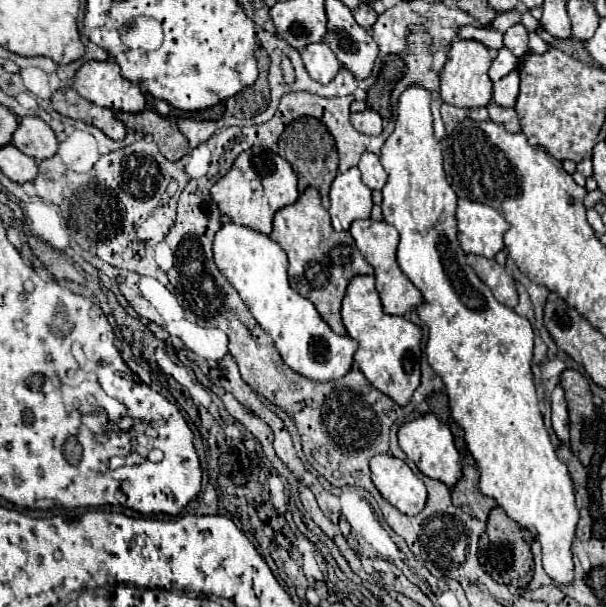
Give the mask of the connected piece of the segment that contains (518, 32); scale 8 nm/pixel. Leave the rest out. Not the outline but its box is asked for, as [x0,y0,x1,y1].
[504,24,528,56]

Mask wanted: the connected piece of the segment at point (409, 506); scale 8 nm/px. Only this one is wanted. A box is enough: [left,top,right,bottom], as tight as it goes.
[370,454,426,516]

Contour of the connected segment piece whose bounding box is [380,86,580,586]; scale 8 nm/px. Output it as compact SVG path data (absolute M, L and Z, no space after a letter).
M412 86L408 88L406 92L402 92L400 96L400 102L398 102L398 124L396 124L396 130L392 132L392 136L384 142L382 146L382 154L380 154L380 160L388 172L388 182L386 186L382 188L382 214L384 214L384 220L388 224L392 224L398 234L400 234L400 244L398 244L398 264L402 268L402 272L412 280L412 284L422 292L424 296L424 306L418 306L418 316L420 320L428 326L430 330L430 336L428 336L428 342L426 342L426 356L428 356L428 362L430 366L434 368L434 372L442 378L445 390L448 390L448 398L450 398L450 412L452 412L452 418L462 426L464 430L464 438L466 438L466 446L470 450L470 454L474 456L476 464L478 464L478 470L480 470L480 490L482 494L494 498L502 508L504 512L514 520L518 522L522 528L530 530L536 534L536 540L542 544L542 566L546 570L546 574L556 582L556 584L570 584L574 580L574 560L572 560L572 544L576 540L576 524L578 524L578 508L576 508L576 502L574 502L574 484L572 484L572 478L568 474L568 468L566 464L556 456L556 450L550 442L550 436L544 428L544 422L542 422L542 414L538 410L538 398L536 398L536 388L534 388L534 382L532 382L532 370L530 370L530 362L532 362L532 354L534 354L534 330L528 322L528 318L524 316L518 316L514 310L510 310L508 306L502 306L498 300L494 300L490 288L476 276L476 272L468 266L466 262L466 254L464 250L460 248L460 242L458 242L458 224L456 224L456 206L458 206L458 198L454 194L454 190L450 188L450 184L446 182L446 174L444 174L444 168L442 168L442 150L434 138L434 128L432 128L432 114L430 114L430 102L432 102L432 94L428 90L422 90L418 86Z

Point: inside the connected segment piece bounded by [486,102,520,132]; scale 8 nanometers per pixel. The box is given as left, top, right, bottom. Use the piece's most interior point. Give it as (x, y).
(507, 117)

